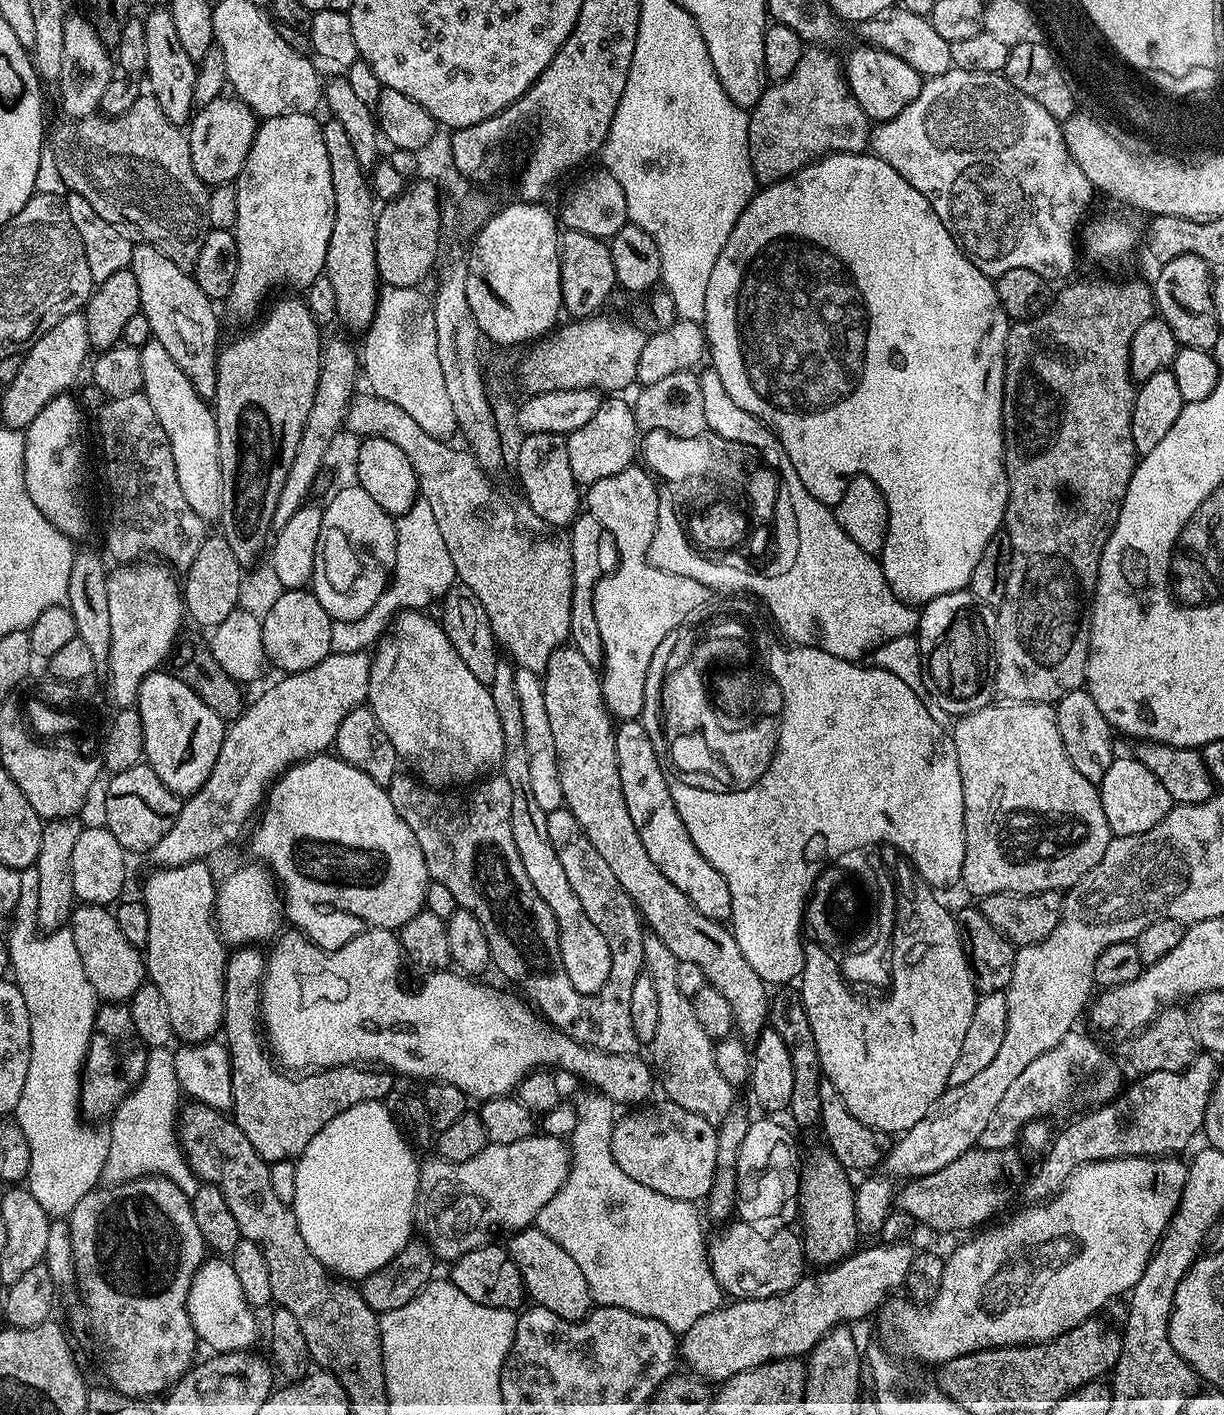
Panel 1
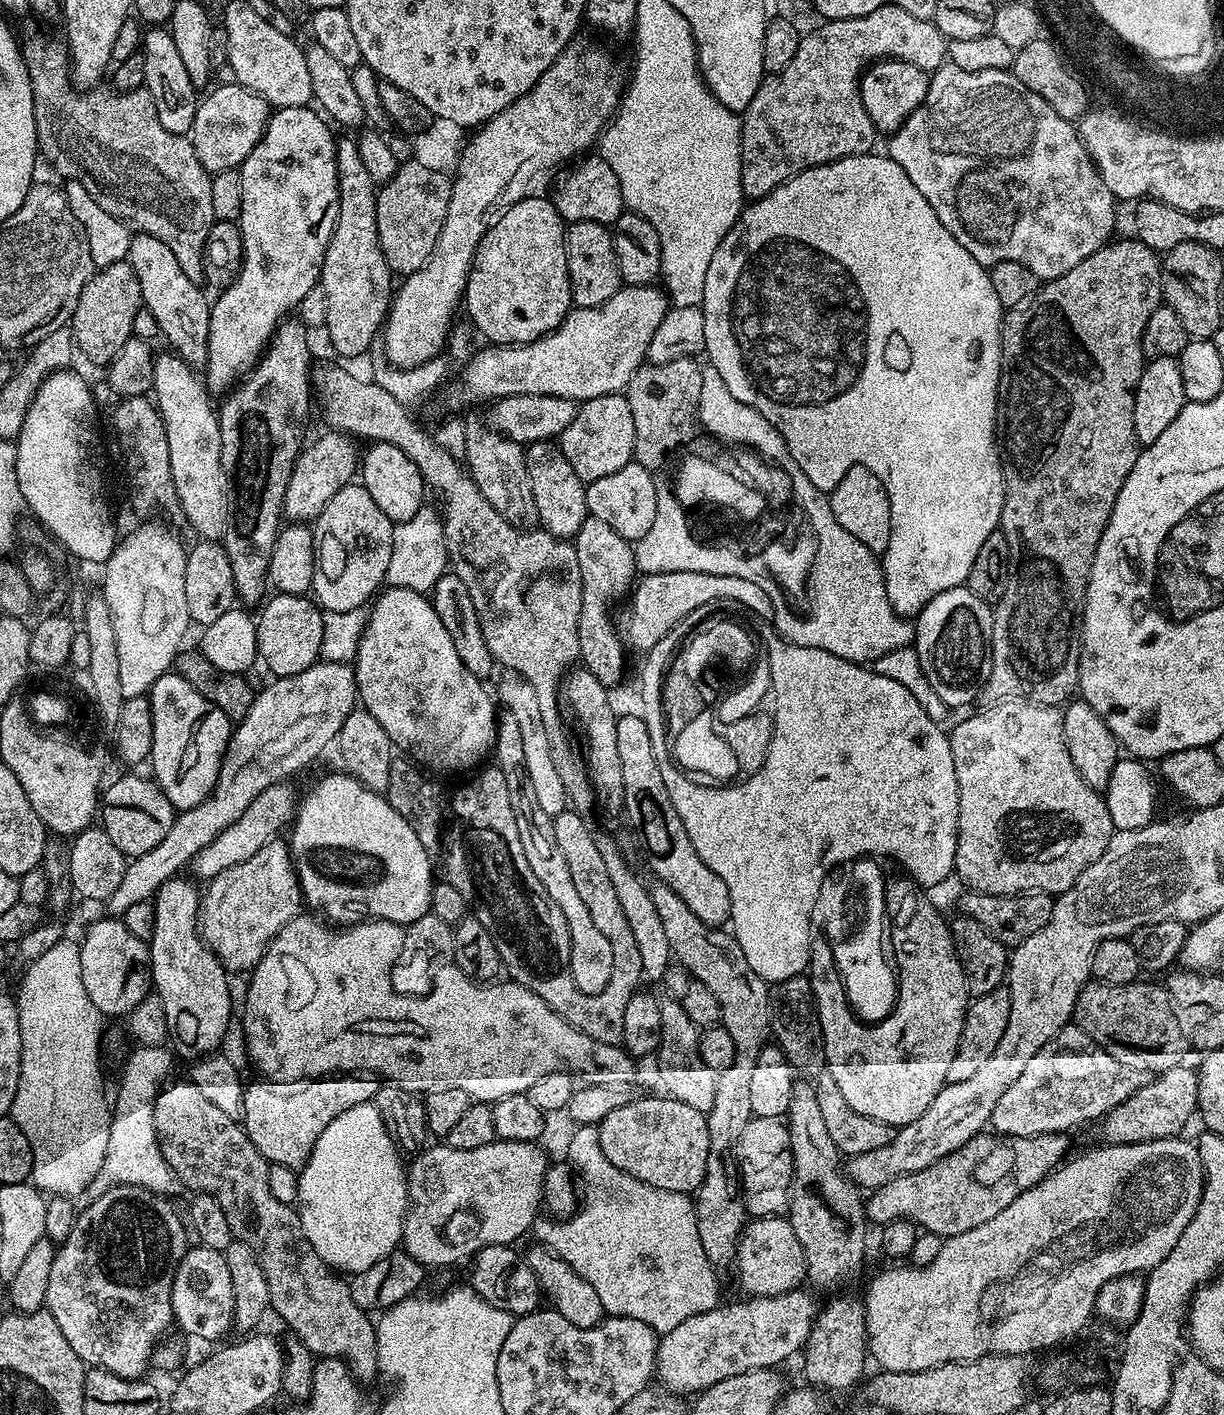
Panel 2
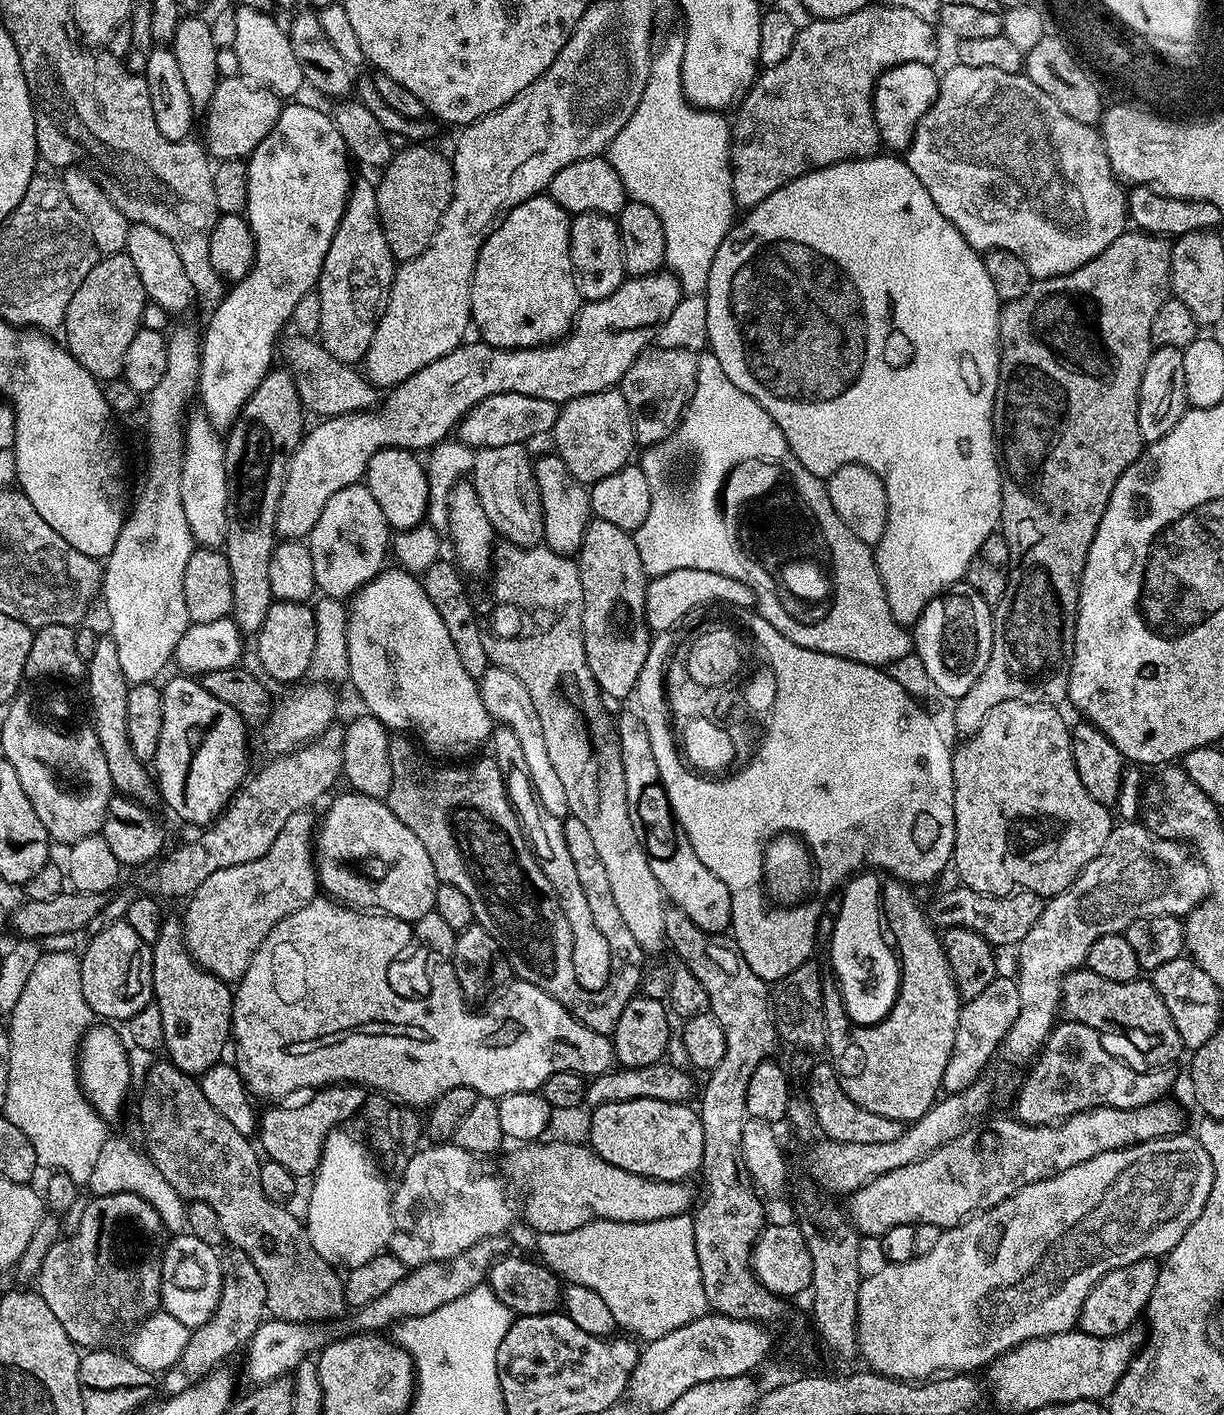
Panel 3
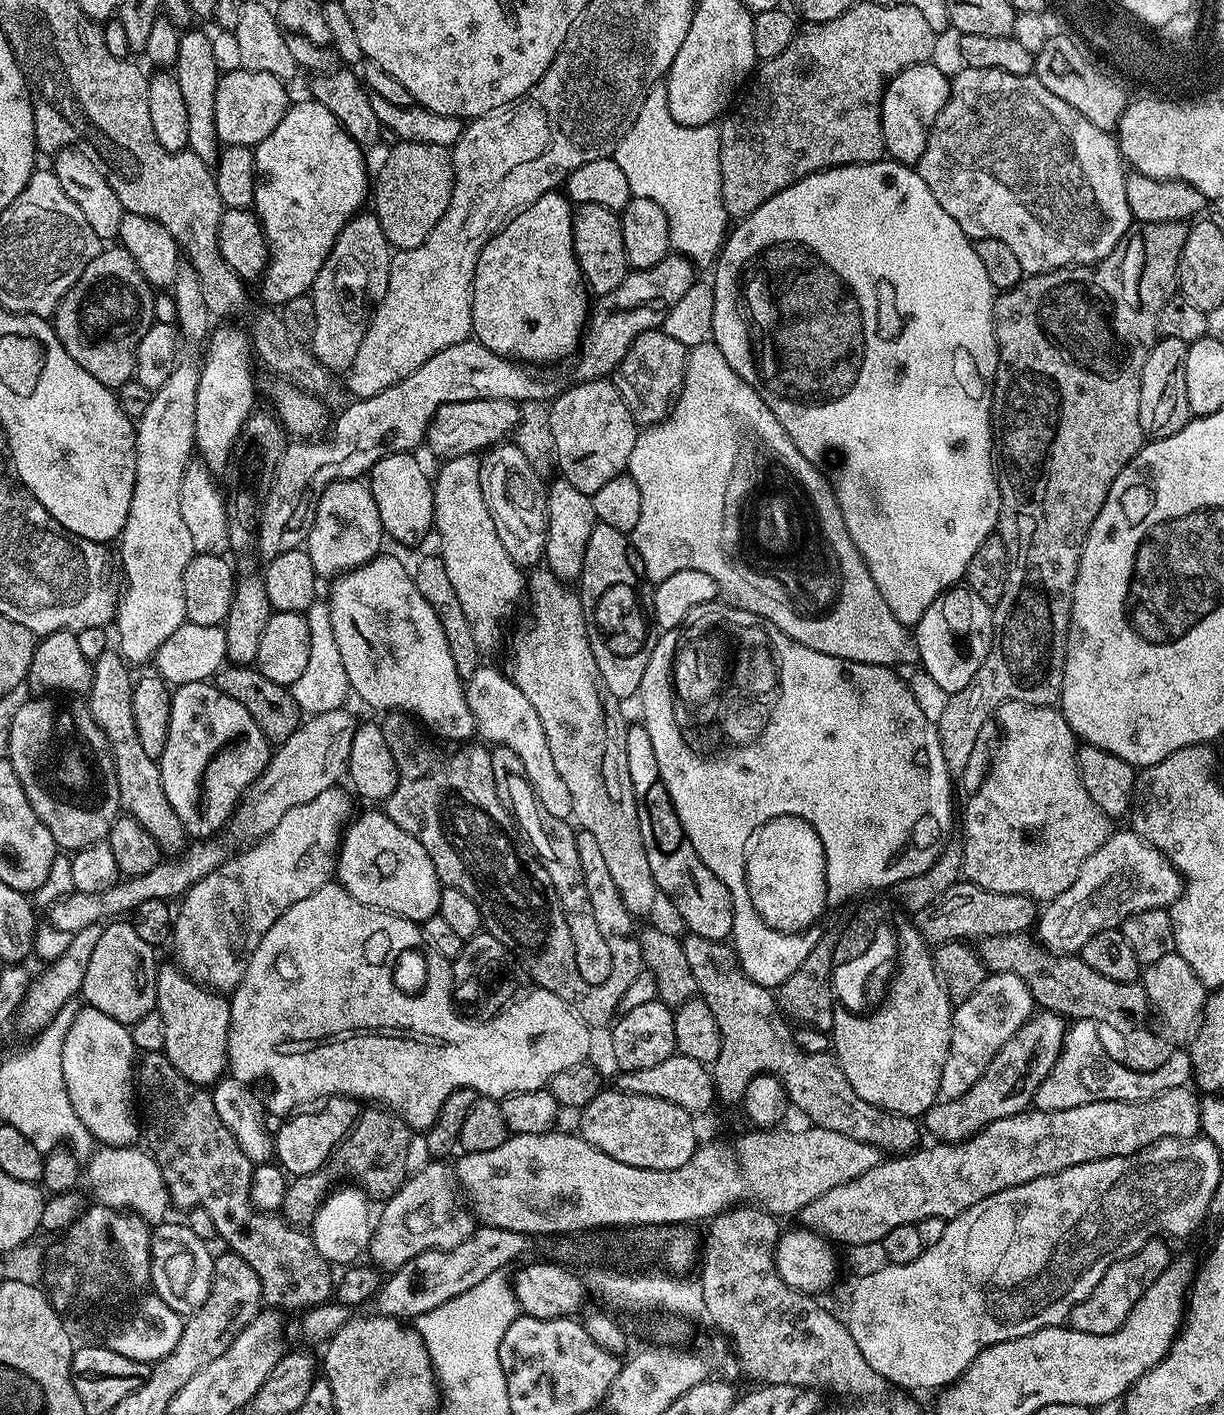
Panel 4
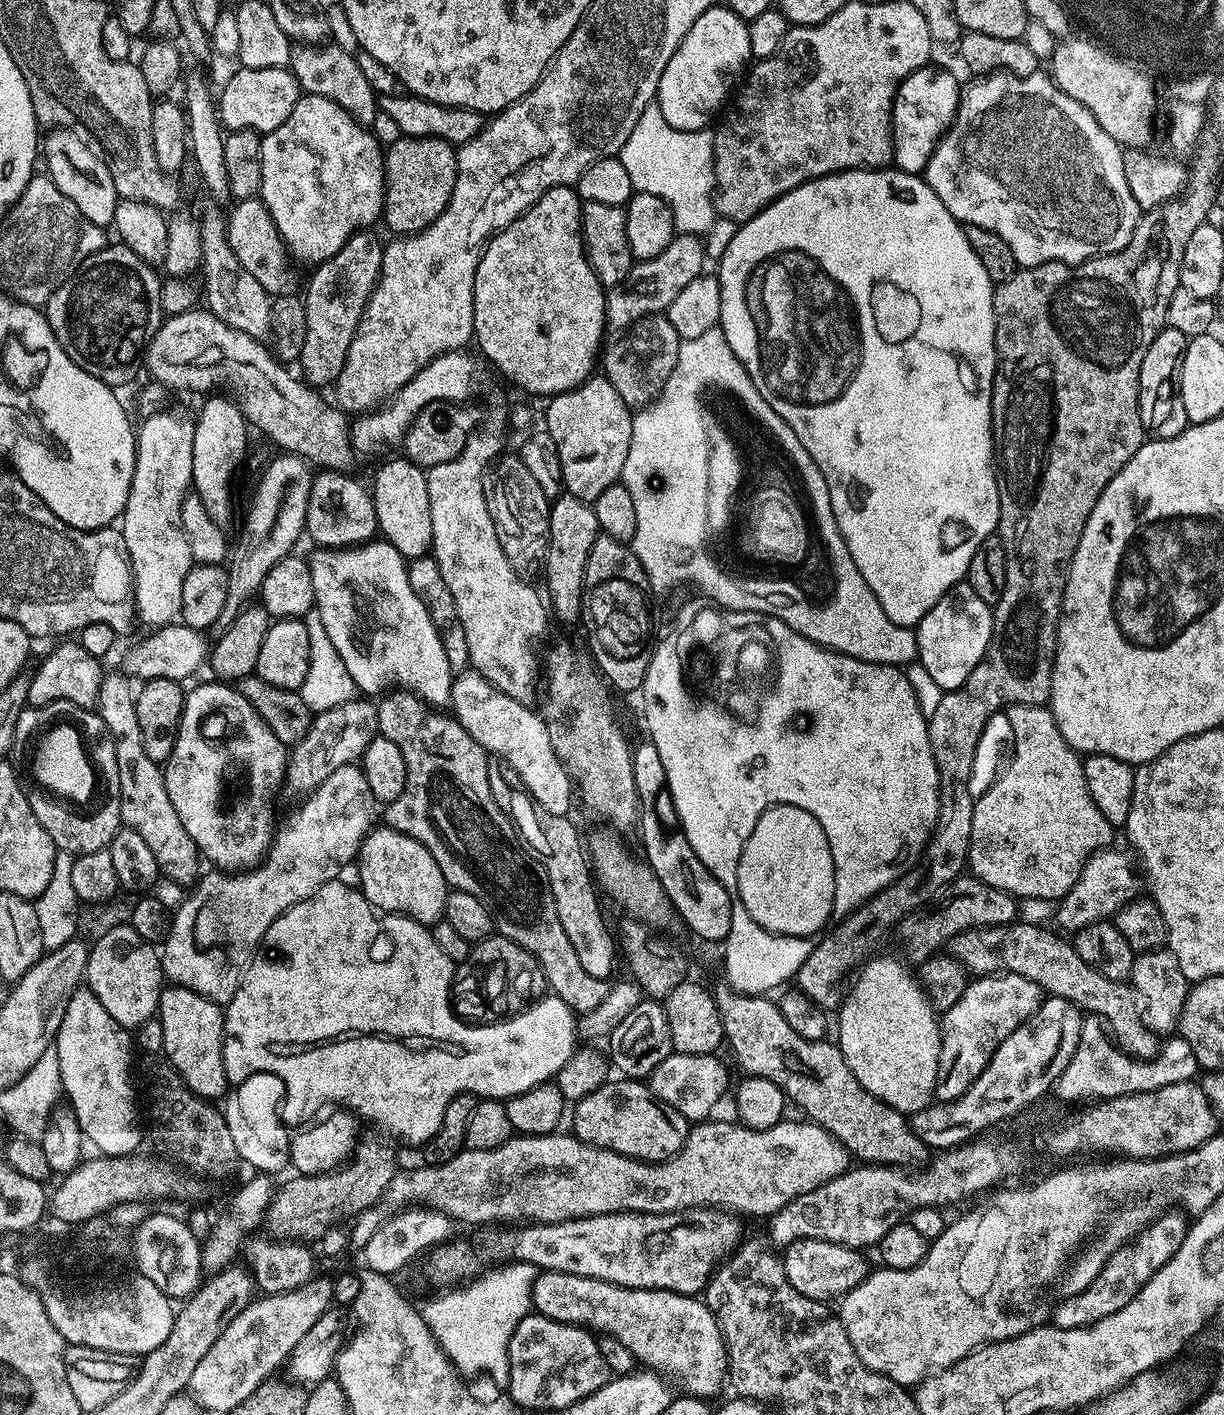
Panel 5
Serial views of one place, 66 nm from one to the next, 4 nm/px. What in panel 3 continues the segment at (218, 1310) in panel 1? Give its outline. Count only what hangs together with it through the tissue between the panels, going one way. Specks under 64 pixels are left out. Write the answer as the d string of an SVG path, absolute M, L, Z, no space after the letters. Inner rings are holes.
M173 1235L165 1243L162 1266L160 1302L163 1311L169 1312L189 1330L200 1328L216 1312L222 1294L221 1257L217 1249L192 1235Z

